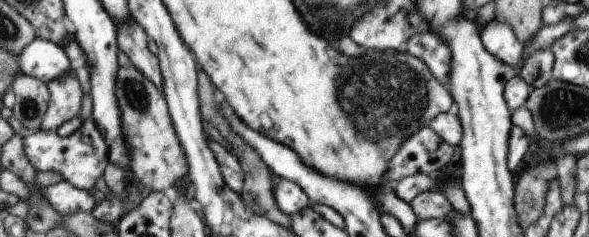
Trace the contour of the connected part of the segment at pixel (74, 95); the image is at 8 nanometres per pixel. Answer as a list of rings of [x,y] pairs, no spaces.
[[[67,75],[55,81],[49,81],[49,111],[41,115],[41,123],[37,131],[47,131],[47,133],[57,133],[59,127],[65,127],[65,123],[71,123],[77,117],[79,105],[81,105],[81,89],[77,83],[77,77]]]

